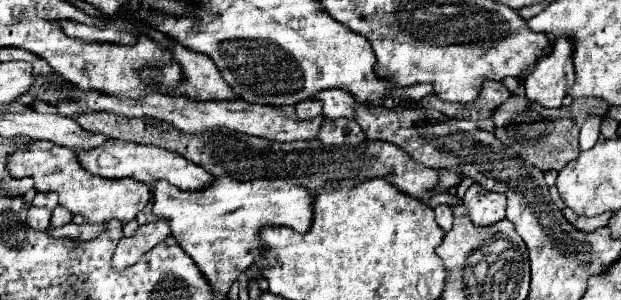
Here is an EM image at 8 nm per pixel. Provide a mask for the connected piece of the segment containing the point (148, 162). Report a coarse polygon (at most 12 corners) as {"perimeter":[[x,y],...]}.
{"perimeter":[[108,140],[78,152],[104,178],[166,180],[180,190],[216,180],[176,152]]}

